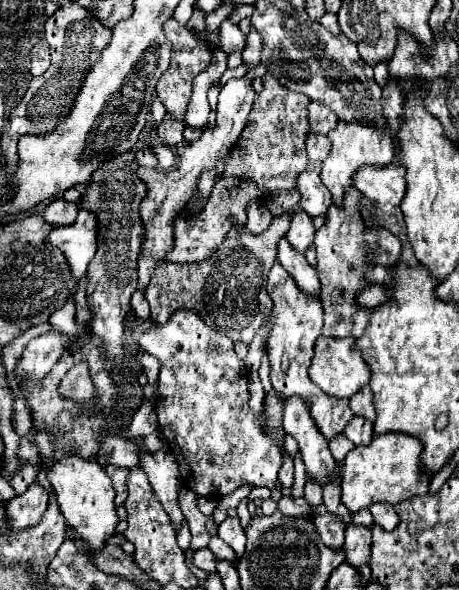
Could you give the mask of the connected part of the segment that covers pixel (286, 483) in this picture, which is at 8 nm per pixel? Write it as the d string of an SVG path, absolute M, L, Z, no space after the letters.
M283 453L283 465L281 465L281 471L279 471L279 483L283 487L291 487L293 483L293 459Z

